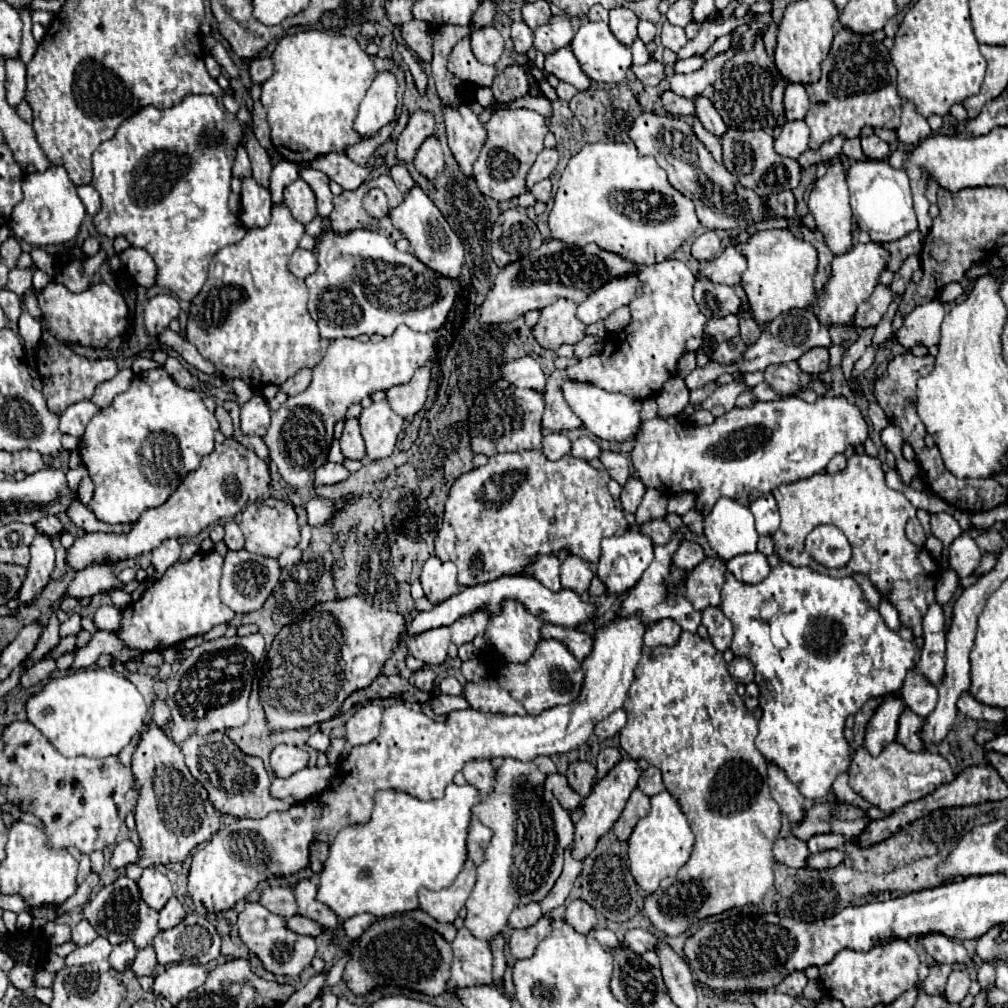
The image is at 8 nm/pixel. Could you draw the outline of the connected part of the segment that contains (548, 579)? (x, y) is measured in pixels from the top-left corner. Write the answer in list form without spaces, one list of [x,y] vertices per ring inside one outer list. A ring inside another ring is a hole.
[[[536,554],[536,556],[530,558],[522,576],[534,578],[540,584],[544,584],[546,588],[556,590],[556,588],[562,588],[558,570],[560,570],[560,560],[558,560],[556,554]]]

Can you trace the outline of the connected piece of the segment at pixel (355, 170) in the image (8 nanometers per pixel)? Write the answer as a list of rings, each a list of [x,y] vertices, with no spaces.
[[[324,154],[310,162],[312,168],[324,172],[330,180],[338,182],[344,190],[358,190],[374,172],[384,164],[384,156],[376,156],[374,164],[356,164],[346,154]]]

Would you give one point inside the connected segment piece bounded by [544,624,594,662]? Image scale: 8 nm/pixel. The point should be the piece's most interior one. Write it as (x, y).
(579, 643)

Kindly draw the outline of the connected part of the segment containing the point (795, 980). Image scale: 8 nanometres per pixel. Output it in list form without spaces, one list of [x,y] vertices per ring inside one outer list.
[[[792,972],[788,978],[784,978],[778,986],[776,986],[776,992],[784,992],[784,994],[790,994],[794,998],[802,996],[802,990],[804,986],[808,984],[808,978],[804,972]]]

